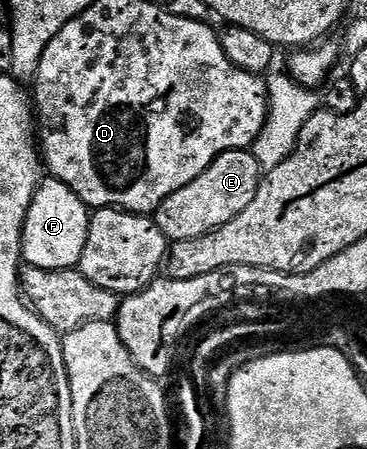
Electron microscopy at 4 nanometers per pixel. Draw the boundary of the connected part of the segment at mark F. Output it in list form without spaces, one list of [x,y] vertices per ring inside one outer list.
[[[49,176],[38,185],[35,196],[31,200],[31,208],[25,217],[25,227],[21,233],[21,257],[28,265],[44,270],[72,270],[80,267],[83,248],[87,244],[89,216],[91,210],[57,178]]]

